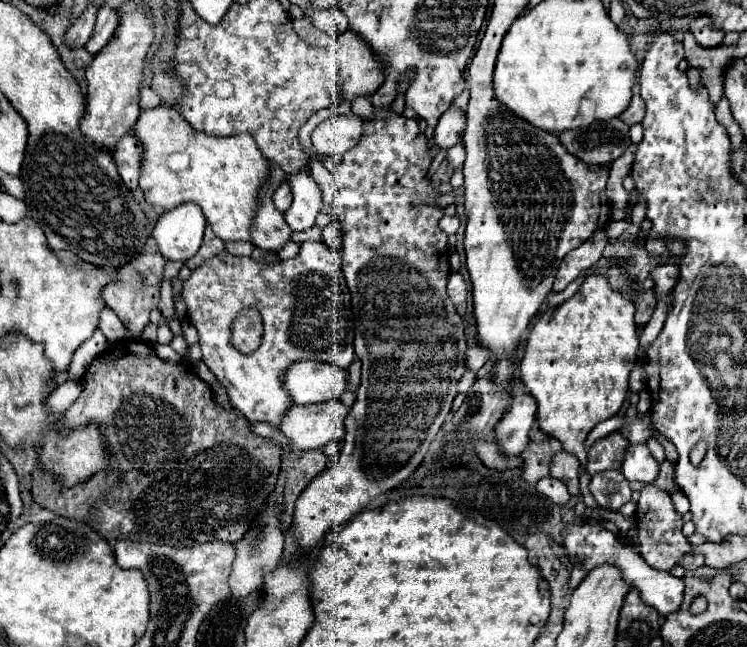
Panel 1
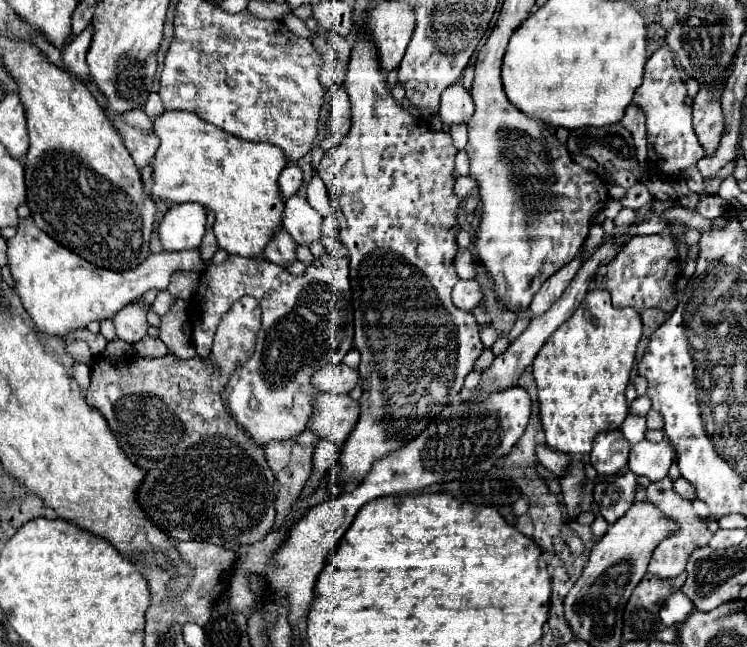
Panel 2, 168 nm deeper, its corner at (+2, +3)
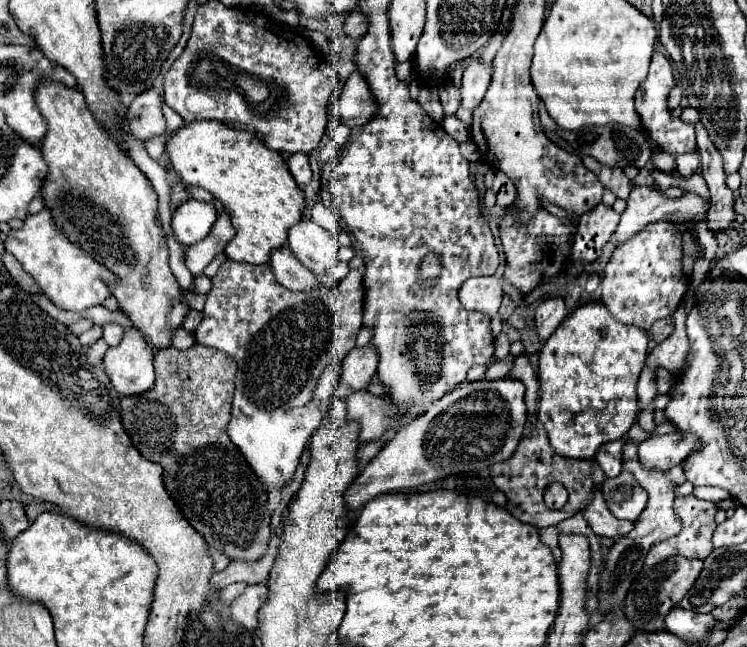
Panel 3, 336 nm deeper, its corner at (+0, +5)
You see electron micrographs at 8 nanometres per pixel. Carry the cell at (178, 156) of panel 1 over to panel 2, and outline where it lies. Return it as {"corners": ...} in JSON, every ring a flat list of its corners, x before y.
{"corners":[[164,111,162,115,154,117,154,133,160,139,160,147,152,163,154,185,150,189,150,195,170,203,196,201,204,205,206,209,214,211,214,235,222,249,242,257,256,257,258,253,262,253,274,229,282,223,284,199,278,191,278,175,286,165,284,153,274,145,252,143,224,133,222,129,200,121,200,117,188,111]]}

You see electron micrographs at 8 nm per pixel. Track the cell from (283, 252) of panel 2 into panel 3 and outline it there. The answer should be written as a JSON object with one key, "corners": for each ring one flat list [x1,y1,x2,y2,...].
{"corners":[[282,247,272,253,270,259,272,271,280,285,284,285,290,291,312,291,318,287,318,279,294,259,294,253,288,247]]}

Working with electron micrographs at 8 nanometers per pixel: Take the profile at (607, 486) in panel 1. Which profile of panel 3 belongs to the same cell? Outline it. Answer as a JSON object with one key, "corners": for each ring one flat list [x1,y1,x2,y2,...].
{"corners":[[622,471,622,475,614,479,606,479,602,483,602,495,610,511,618,519,630,519,630,521,636,521,640,517,648,501,648,493,628,471]]}

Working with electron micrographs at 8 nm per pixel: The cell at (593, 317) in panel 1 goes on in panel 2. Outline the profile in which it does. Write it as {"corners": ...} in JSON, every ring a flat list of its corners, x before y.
{"corners":[[592,289,586,293,586,299,574,311,574,315,568,321,564,321,542,345,532,367,540,399,540,421,546,443,552,449,568,455,578,455,578,453,584,455,590,453,596,433,620,429,620,425,628,415,624,391,630,379,636,345,640,337,642,337,642,321,638,311,632,307,616,309,612,307,610,293,606,289]]}

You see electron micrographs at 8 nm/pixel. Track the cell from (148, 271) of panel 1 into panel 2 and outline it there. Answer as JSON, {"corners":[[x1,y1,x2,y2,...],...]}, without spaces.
{"corners":[[130,303,120,313,116,313,116,317,114,317,116,337,122,341,128,341,128,343,140,341,150,327,146,321,148,307,150,307,148,303]]}

